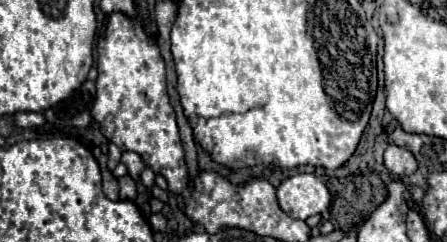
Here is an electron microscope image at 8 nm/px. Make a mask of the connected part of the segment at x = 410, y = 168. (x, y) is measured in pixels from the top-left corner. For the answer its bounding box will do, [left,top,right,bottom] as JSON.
[384,144,418,176]

